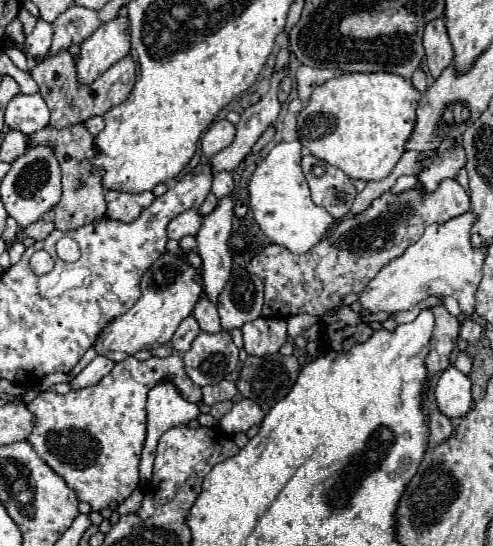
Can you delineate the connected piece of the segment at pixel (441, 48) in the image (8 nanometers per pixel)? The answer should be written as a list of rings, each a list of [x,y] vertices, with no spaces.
[[[433,19],[425,25],[423,47],[425,47],[427,67],[431,75],[437,79],[437,75],[441,75],[441,71],[453,63],[453,47],[443,19]]]

